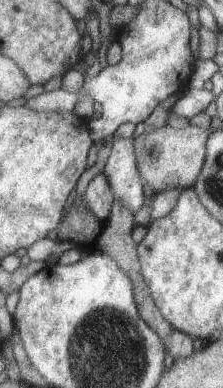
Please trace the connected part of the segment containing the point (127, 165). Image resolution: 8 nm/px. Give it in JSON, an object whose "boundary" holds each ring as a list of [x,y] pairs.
{"boundary":[[[114,135],[111,154],[103,170],[103,176],[111,186],[114,200],[119,200],[121,204],[132,209],[133,215],[137,214],[145,206],[145,182],[138,171],[133,139],[125,140]]]}

